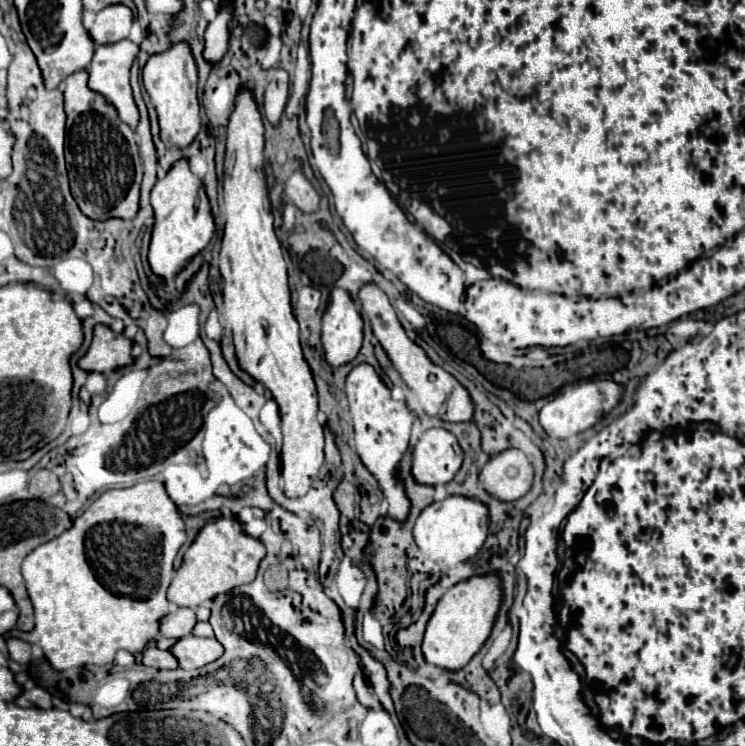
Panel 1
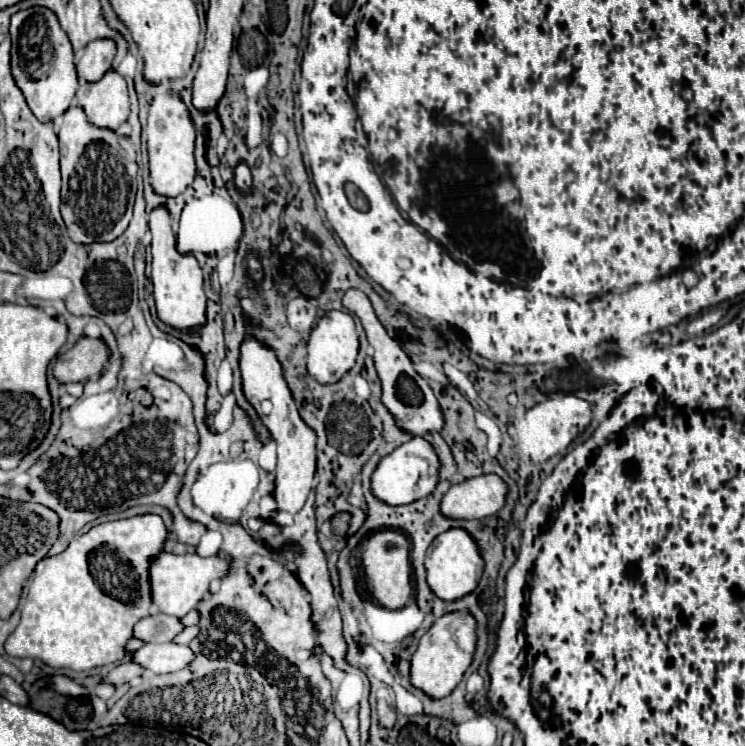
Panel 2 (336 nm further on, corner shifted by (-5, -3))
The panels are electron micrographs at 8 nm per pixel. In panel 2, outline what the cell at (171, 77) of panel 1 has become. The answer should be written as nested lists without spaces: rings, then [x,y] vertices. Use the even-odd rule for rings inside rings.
[[[168,91],[158,93],[150,105],[146,135],[148,135],[148,157],[150,157],[150,181],[154,191],[166,197],[180,195],[194,181],[196,175],[196,161],[194,161],[196,129],[186,103]]]

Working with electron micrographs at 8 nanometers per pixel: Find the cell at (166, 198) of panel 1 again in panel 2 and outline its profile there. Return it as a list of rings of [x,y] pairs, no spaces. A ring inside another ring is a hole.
[[[160,205],[150,211],[148,227],[152,234],[151,242],[151,283],[154,287],[154,299],[158,317],[176,327],[176,329],[194,329],[206,321],[206,295],[204,295],[204,279],[202,269],[194,255],[182,255],[176,249],[172,217],[166,205]]]

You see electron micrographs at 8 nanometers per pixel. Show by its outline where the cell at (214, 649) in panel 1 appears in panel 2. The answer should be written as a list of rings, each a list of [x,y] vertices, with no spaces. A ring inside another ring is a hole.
[[[146,643],[134,651],[134,661],[148,671],[180,671],[194,661],[194,651],[178,643]]]

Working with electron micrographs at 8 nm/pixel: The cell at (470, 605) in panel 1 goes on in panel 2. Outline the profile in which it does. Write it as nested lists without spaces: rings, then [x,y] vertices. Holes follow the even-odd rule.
[[[452,611],[442,615],[420,639],[420,645],[412,657],[410,679],[414,687],[420,687],[434,699],[450,695],[474,659],[476,641],[476,619],[468,611]]]

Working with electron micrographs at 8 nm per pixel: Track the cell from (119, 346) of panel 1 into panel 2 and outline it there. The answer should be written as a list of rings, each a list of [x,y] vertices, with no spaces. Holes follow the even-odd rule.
[[[82,337],[70,351],[58,355],[54,365],[54,375],[62,383],[70,381],[88,381],[102,373],[108,363],[110,349],[102,339]]]

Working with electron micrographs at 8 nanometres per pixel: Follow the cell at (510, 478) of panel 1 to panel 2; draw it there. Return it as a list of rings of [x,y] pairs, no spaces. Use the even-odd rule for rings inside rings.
[[[496,473],[466,479],[442,497],[442,513],[454,519],[484,519],[506,505],[508,485]]]

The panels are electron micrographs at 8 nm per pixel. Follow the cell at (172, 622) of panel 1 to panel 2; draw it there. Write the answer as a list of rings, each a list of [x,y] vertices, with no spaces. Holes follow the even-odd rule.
[[[158,613],[138,621],[134,627],[134,637],[148,643],[166,643],[166,641],[172,641],[182,629],[184,625],[178,617]]]

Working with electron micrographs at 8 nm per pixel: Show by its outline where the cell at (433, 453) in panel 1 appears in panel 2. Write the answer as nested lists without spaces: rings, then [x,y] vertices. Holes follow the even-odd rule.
[[[412,437],[408,443],[400,445],[396,451],[386,455],[376,471],[372,473],[372,491],[374,495],[388,505],[406,505],[416,499],[430,495],[440,481],[440,459],[430,445],[420,445],[418,437]]]

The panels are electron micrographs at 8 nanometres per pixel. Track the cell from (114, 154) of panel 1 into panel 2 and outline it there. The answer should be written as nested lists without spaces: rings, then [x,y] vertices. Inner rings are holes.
[[[70,107],[58,125],[60,167],[62,167],[62,217],[76,243],[114,241],[120,237],[130,219],[136,197],[134,175],[128,173],[120,153],[120,139],[114,131],[94,127],[82,107]]]

